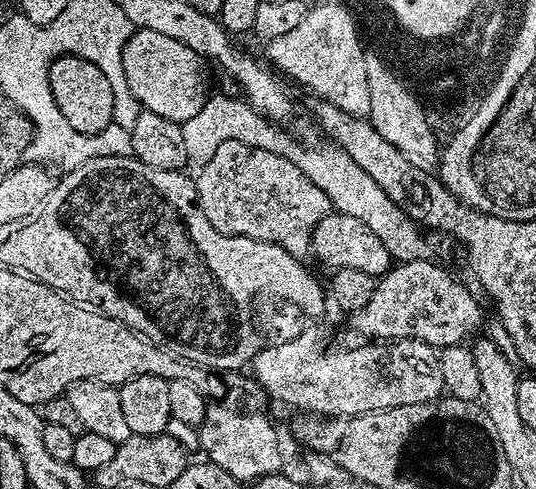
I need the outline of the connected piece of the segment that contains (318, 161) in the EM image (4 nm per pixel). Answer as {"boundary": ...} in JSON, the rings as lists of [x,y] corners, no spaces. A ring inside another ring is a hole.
{"boundary":[[[208,96],[207,102],[188,121],[182,122],[183,146],[188,158],[192,162],[202,163],[211,156],[213,150],[226,141],[240,141],[249,147],[261,147],[265,151],[273,151],[282,157],[288,157],[301,171],[321,189],[331,200],[331,208],[334,212],[353,215],[353,219],[361,219],[381,243],[385,243],[385,251],[396,262],[409,260],[425,260],[432,256],[431,245],[422,237],[414,221],[406,217],[400,209],[395,206],[393,199],[349,159],[341,150],[334,147],[327,149],[306,149],[298,145],[287,133],[282,133],[278,124],[272,123],[251,108],[246,100],[235,97]]]}

